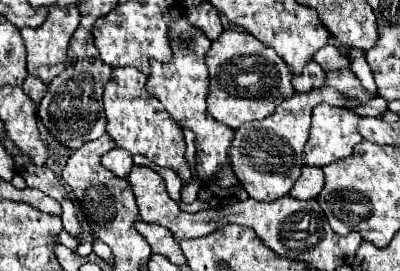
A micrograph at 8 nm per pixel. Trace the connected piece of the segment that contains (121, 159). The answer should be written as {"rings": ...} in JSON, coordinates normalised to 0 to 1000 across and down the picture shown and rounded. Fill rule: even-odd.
{"rings":[[[288,542],[258,572],[258,609],[273,631],[283,631],[293,653],[318,653],[318,638],[328,631],[328,609],[333,609],[333,579],[318,557]]]}

